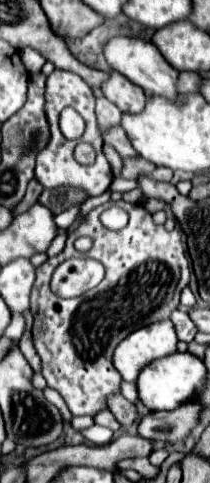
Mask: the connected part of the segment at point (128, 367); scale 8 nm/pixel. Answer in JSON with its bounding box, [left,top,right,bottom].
[113,320,177,382]

